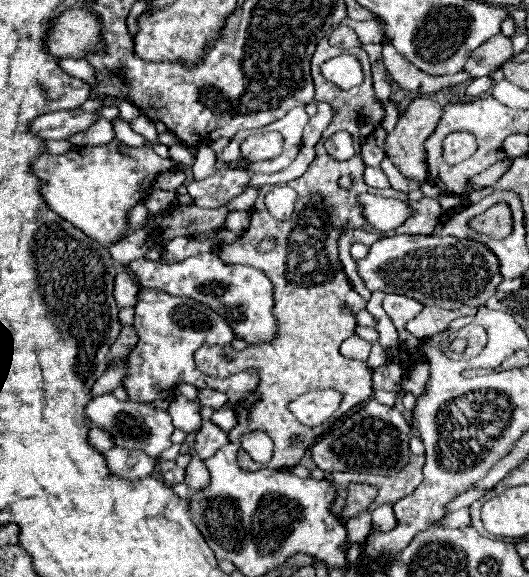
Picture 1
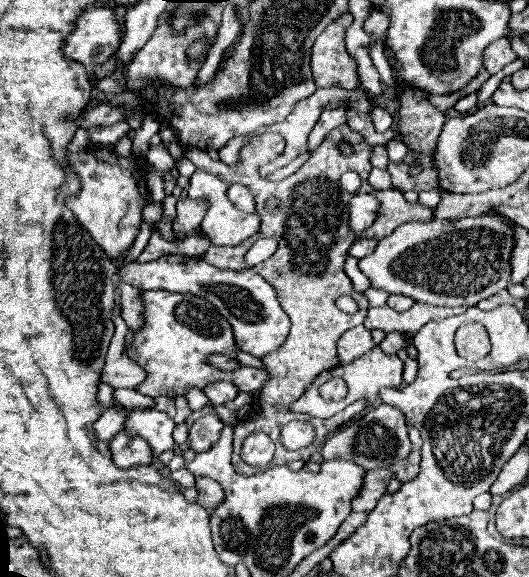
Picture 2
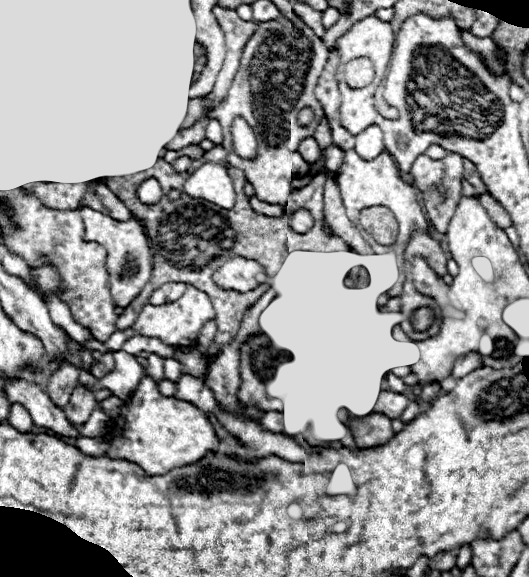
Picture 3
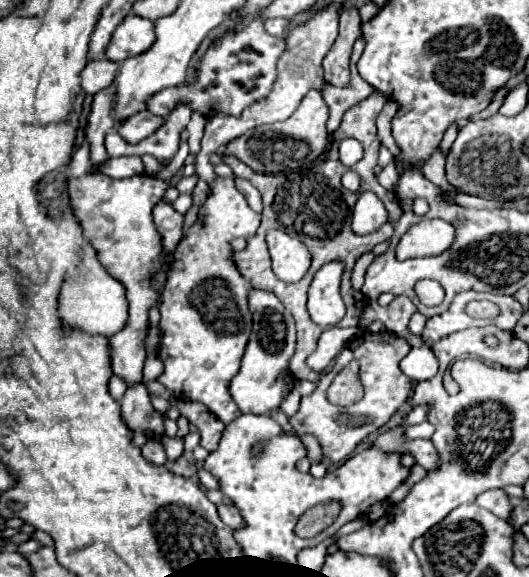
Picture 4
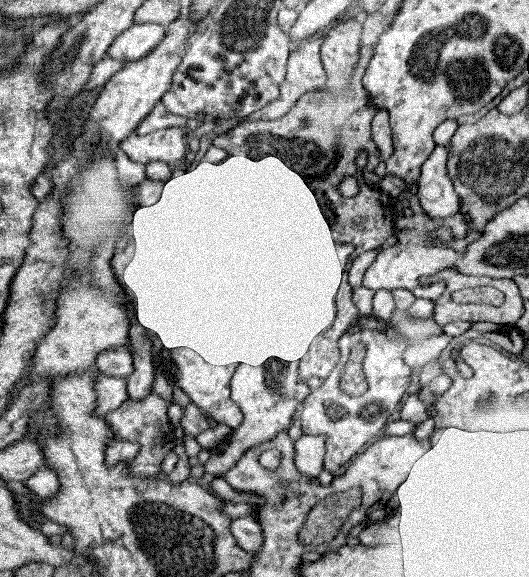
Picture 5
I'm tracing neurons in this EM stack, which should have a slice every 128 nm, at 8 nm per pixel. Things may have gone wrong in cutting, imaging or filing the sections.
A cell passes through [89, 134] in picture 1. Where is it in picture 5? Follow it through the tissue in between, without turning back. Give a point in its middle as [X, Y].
[159, 119]

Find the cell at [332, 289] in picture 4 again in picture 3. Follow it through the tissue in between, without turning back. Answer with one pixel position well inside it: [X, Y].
[302, 221]

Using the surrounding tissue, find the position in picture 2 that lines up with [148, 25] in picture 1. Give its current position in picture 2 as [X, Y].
[143, 24]

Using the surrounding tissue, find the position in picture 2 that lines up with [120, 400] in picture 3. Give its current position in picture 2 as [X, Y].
[136, 170]

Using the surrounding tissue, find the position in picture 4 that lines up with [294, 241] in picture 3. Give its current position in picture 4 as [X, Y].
[305, 311]

